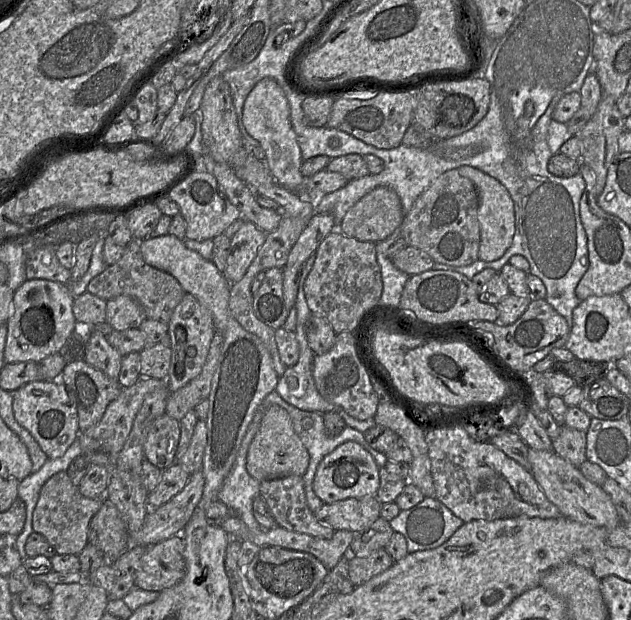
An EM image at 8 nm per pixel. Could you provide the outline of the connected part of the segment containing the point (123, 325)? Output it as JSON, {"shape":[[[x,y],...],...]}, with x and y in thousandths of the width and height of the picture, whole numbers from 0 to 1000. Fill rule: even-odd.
{"shape":[[[200,476],[171,484],[168,494],[168,519],[181,532],[216,531],[233,515],[220,489]]]}

